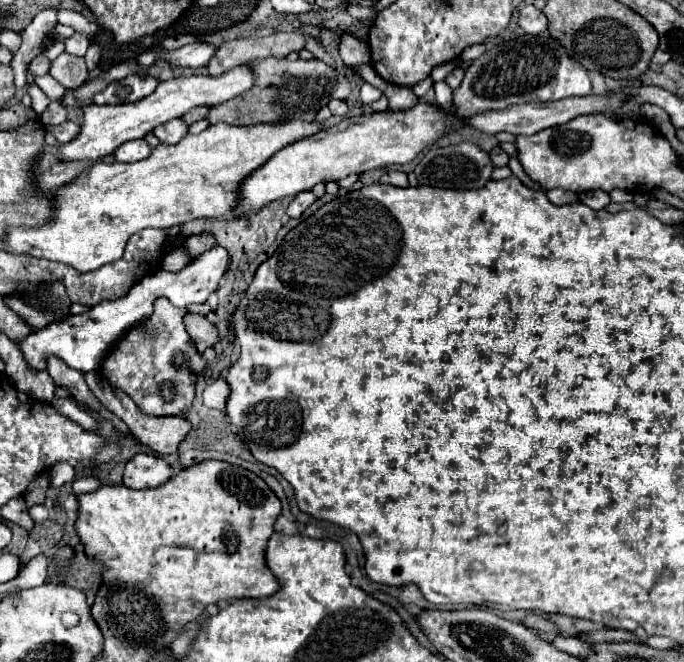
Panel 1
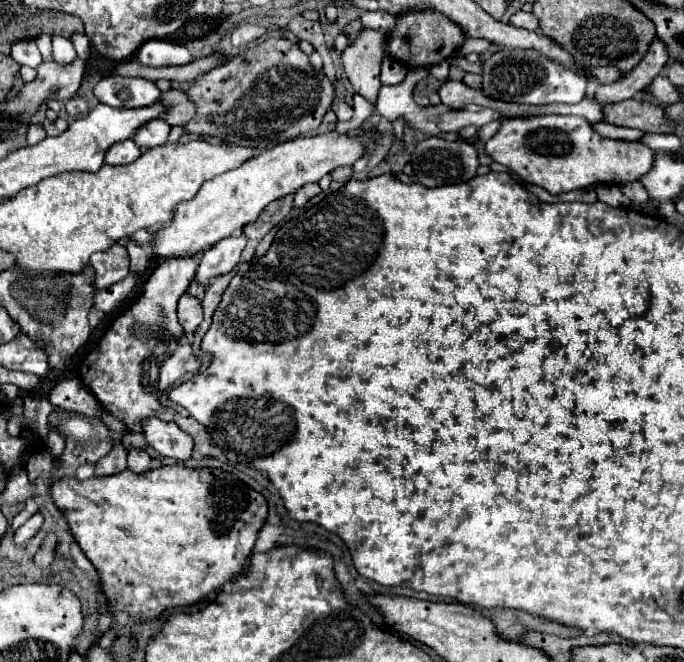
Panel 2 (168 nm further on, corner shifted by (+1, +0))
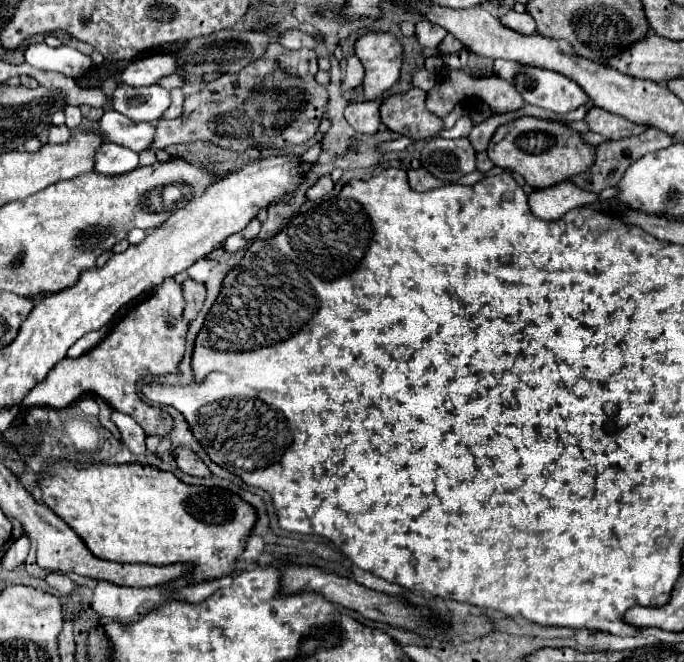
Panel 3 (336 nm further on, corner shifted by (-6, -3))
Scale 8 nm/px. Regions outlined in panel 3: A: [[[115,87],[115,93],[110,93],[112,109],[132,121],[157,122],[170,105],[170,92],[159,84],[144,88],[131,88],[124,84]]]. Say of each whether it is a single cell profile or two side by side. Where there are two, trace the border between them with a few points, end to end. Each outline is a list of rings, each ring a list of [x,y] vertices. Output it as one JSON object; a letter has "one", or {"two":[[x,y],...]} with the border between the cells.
{"A":"one"}

